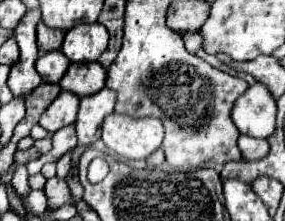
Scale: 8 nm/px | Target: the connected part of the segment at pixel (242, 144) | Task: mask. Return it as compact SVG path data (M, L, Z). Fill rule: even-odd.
M248 135L238 137L238 147L246 159L262 159L268 153L268 141L252 139Z

